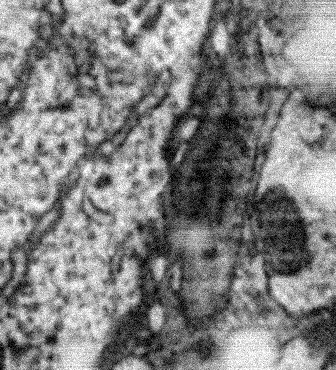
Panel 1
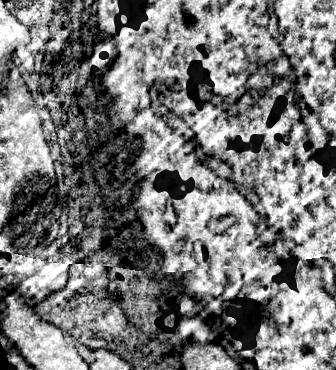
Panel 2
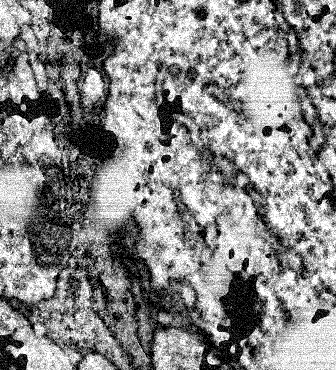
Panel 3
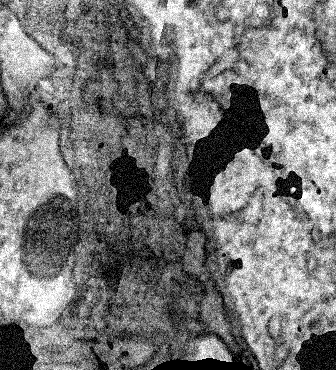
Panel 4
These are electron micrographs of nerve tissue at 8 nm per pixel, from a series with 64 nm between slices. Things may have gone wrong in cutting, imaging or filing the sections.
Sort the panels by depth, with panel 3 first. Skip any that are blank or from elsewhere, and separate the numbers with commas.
3, 2, 1, 4

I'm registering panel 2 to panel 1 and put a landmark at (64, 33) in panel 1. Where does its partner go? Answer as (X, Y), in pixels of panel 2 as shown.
(262, 43)

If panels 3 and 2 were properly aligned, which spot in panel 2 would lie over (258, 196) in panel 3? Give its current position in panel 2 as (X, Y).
(250, 207)

